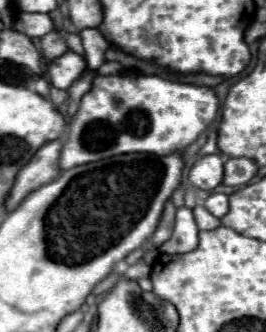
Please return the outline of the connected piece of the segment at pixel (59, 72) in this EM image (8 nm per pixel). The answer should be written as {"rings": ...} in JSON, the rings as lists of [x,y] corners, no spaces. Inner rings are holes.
{"rings":[[[67,50],[63,56],[55,58],[51,64],[49,64],[49,70],[47,70],[47,78],[51,80],[51,84],[55,88],[61,88],[61,90],[67,90],[81,74],[83,70],[87,68],[87,62],[81,54],[73,52],[73,50]]]}

